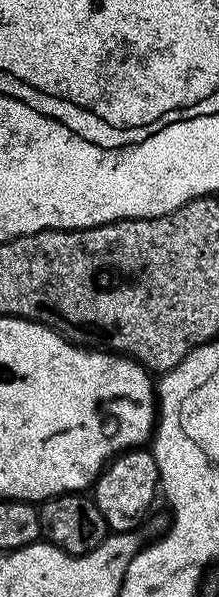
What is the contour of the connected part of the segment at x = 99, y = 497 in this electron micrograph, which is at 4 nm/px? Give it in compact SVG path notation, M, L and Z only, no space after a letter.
M145 448L124 451L102 470L93 485L93 499L112 533L132 533L144 518L159 492L158 465Z

